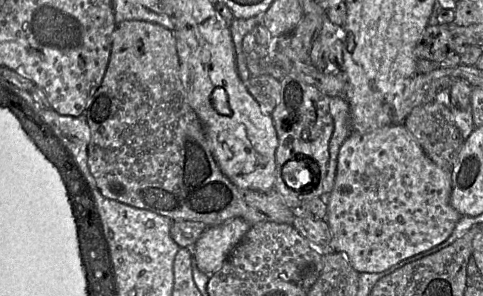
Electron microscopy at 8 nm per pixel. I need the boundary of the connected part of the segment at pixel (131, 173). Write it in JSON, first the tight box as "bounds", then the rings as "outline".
{"bounds":[83,20,295,227],"outline":[[[141,20],[119,23],[113,32],[112,50],[103,81],[83,114],[90,128],[89,169],[104,197],[155,212],[173,221],[201,222],[207,227],[234,218],[241,218],[251,226],[263,222],[292,225],[295,213],[285,206],[274,190],[240,188],[220,170],[182,85],[176,39],[169,29]]]}

